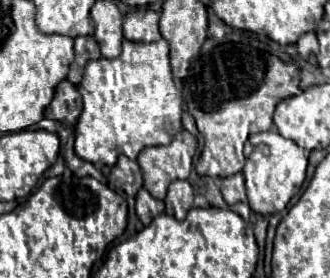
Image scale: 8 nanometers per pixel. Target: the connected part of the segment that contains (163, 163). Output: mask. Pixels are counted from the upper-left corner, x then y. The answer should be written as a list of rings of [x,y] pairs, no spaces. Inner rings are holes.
[[[185,128],[167,146],[151,146],[141,150],[137,162],[143,170],[145,190],[151,196],[163,200],[167,186],[173,180],[189,178],[193,154],[197,150],[197,138]]]

